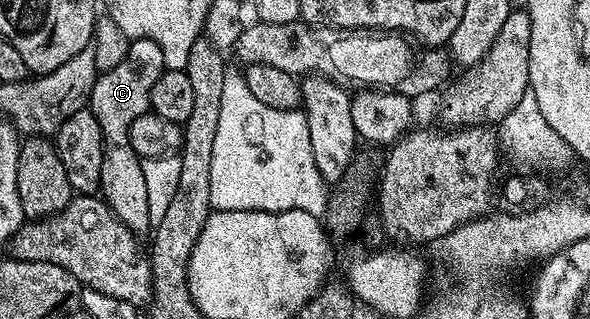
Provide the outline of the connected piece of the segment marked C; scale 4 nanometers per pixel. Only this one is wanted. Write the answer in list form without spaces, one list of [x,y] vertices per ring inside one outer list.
[[[134,39],[130,43],[123,62],[119,62],[119,66],[98,75],[87,103],[89,111],[95,114],[99,126],[105,132],[105,157],[103,158],[100,186],[103,199],[110,210],[132,232],[138,234],[144,234],[145,231],[148,233],[151,221],[147,214],[147,186],[143,183],[142,157],[137,156],[135,150],[130,146],[129,131],[131,122],[135,122],[135,118],[150,111],[151,86],[155,86],[155,82],[167,68],[163,60],[164,50],[156,39]]]

